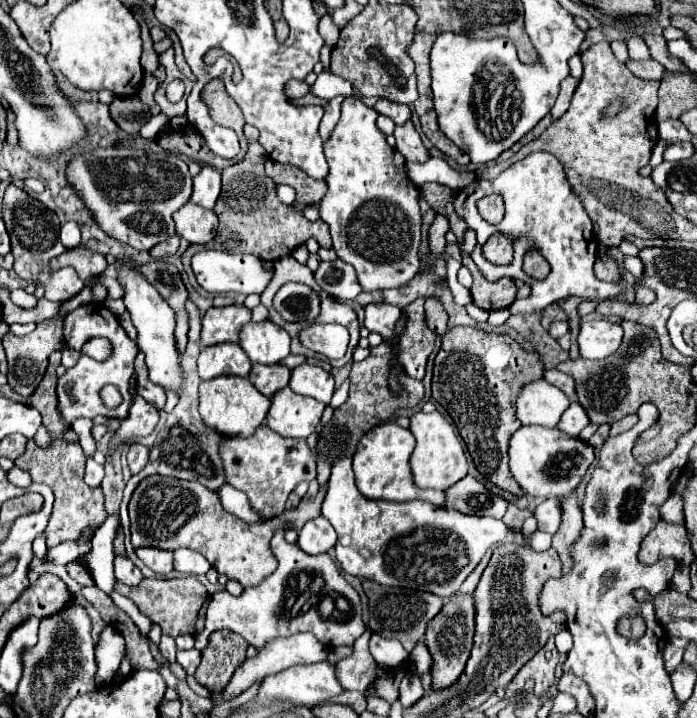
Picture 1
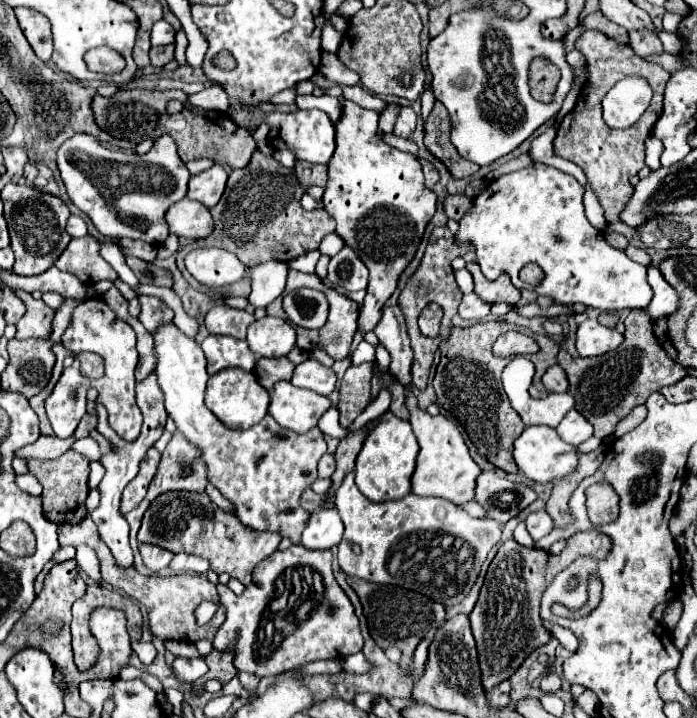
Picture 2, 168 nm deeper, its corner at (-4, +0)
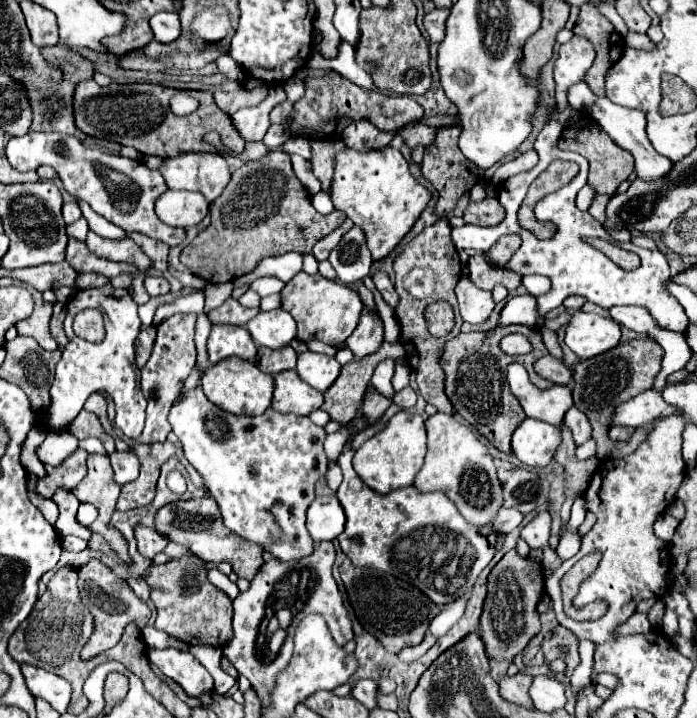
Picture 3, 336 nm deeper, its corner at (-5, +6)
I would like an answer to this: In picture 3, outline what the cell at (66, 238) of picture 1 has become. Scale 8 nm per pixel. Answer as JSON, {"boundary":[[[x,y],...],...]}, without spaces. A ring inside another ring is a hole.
{"boundary":[[[67,201],[67,203],[63,205],[63,219],[65,219],[67,225],[75,223],[77,219],[81,219],[81,209],[79,209],[77,201]]]}

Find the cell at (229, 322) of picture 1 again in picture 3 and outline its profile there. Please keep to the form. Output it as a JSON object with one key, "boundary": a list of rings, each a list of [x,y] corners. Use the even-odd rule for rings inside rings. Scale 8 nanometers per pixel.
{"boundary":[[[229,297],[221,307],[213,309],[209,313],[209,319],[213,325],[239,325],[245,327],[249,319],[253,319],[259,313],[259,309],[247,309],[233,297]]]}

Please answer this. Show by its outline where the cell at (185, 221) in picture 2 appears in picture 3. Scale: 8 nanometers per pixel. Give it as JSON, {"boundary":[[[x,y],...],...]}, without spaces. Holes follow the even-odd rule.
{"boundary":[[[165,191],[155,203],[155,213],[163,223],[185,229],[199,225],[207,217],[209,203],[201,193]]]}

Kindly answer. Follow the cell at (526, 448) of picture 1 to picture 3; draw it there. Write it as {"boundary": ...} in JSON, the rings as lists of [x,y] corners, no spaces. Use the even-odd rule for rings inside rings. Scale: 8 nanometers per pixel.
{"boundary":[[[525,419],[513,433],[511,447],[527,467],[547,467],[561,445],[561,429],[537,419]]]}

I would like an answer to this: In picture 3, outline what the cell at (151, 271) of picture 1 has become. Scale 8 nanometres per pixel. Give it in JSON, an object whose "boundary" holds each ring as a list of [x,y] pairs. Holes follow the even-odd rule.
{"boundary":[[[89,231],[85,243],[99,257],[105,257],[105,259],[111,259],[111,261],[131,263],[131,265],[135,265],[141,271],[147,271],[147,269],[153,267],[153,261],[129,237],[127,239],[121,239],[121,241],[111,241],[111,239],[103,239],[103,237],[95,235],[93,231]]]}

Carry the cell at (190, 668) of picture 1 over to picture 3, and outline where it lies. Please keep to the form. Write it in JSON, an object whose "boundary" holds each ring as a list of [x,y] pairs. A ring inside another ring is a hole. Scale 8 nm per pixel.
{"boundary":[[[151,649],[149,661],[155,663],[163,675],[179,683],[189,697],[197,697],[199,693],[213,689],[209,671],[191,653],[177,649]]]}

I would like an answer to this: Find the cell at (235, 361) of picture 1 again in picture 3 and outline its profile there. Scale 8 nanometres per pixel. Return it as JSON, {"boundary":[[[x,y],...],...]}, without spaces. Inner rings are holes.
{"boundary":[[[213,325],[213,331],[207,339],[207,353],[209,363],[219,363],[225,357],[241,357],[255,361],[257,347],[245,327],[233,325]]]}

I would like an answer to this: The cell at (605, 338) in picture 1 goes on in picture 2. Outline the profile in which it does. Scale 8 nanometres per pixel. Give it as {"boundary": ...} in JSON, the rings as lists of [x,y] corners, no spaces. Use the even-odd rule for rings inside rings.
{"boundary":[[[586,319],[576,331],[576,351],[580,357],[604,355],[622,343],[622,335],[616,329],[600,325],[596,319]]]}

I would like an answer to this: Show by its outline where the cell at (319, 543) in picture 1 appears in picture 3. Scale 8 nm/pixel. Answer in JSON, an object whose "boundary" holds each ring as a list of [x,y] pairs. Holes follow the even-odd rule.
{"boundary":[[[317,497],[307,509],[307,531],[315,543],[333,541],[345,527],[345,513],[337,497]]]}

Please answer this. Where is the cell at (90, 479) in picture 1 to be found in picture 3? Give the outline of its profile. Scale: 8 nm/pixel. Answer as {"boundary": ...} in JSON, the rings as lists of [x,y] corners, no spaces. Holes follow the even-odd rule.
{"boundary":[[[81,503],[81,505],[79,505],[79,511],[77,511],[77,521],[79,521],[83,527],[87,527],[87,525],[91,525],[95,519],[97,519],[97,507],[91,505],[91,503]]]}

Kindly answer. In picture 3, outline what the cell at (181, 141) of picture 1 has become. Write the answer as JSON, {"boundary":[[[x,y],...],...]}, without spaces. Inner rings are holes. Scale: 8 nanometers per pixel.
{"boundary":[[[93,79],[81,81],[75,91],[75,123],[87,135],[135,147],[143,155],[177,157],[181,153],[213,151],[211,145],[205,143],[205,135],[209,131],[217,131],[221,135],[221,143],[229,151],[237,155],[243,153],[245,139],[237,133],[235,125],[231,123],[231,117],[217,109],[211,91],[189,91],[189,95],[199,101],[199,109],[187,117],[177,117],[171,111],[171,95],[175,95],[175,89],[153,83],[111,83],[107,87],[99,87]]]}

